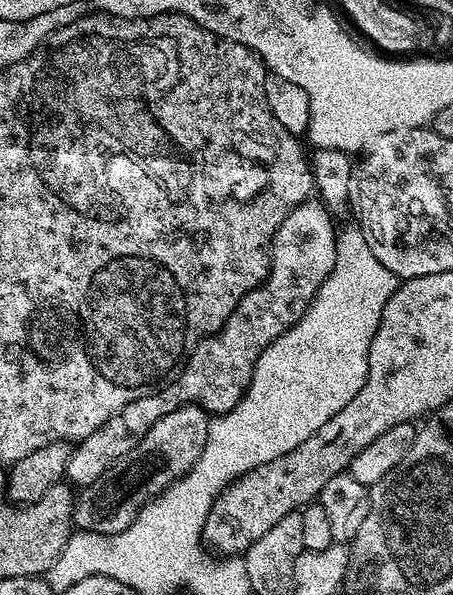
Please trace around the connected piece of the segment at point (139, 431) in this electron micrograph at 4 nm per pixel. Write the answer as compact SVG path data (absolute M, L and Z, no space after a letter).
M321 200L301 202L296 208L292 208L292 212L288 212L288 216L284 216L280 228L276 228L274 239L270 242L270 271L266 274L266 279L243 296L240 304L236 304L232 316L228 316L228 320L215 334L202 339L190 351L176 377L170 380L175 382L167 381L161 388L155 389L153 394L140 396L140 400L132 400L132 404L124 404L120 413L113 414L107 422L100 424L100 428L96 428L96 432L92 432L92 436L81 439L71 449L70 459L66 465L66 478L75 487L81 488L92 484L92 480L100 477L113 462L120 460L120 456L132 452L132 448L136 448L136 444L140 444L140 440L148 436L148 428L152 428L156 420L168 416L168 412L176 412L176 408L181 406L199 406L204 408L207 414L217 416L227 414L232 408L236 408L236 404L240 404L252 380L256 360L262 355L264 348L268 348L268 344L275 342L281 334L288 332L288 328L292 328L301 320L316 292L332 272L336 260L336 225L334 226L330 217L331 211Z

